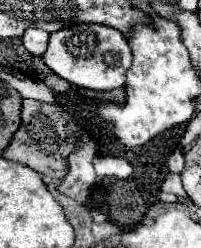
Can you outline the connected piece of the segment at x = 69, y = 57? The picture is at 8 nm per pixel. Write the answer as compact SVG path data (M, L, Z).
M77 24L61 28L49 36L49 48L43 54L45 64L67 82L89 90L115 90L125 86L125 72L131 66L131 48L125 36L103 24Z

